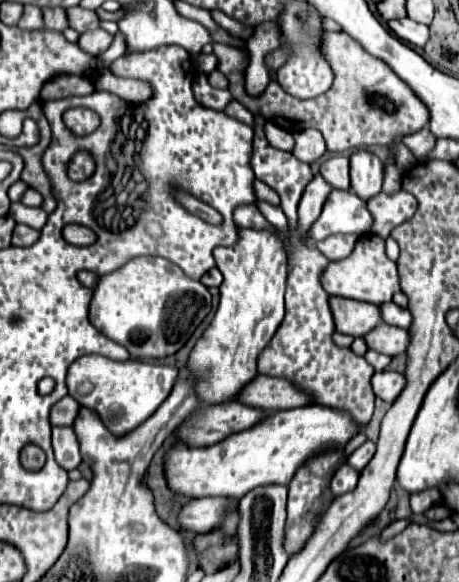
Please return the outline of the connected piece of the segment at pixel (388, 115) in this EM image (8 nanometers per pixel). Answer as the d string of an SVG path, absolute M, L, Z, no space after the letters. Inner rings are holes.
M320 32L320 54L334 72L332 88L314 100L298 100L282 90L278 80L270 80L260 96L250 96L244 90L244 72L250 64L250 54L228 44L214 44L218 70L230 80L232 96L244 104L254 116L262 116L282 130L296 134L306 128L322 132L328 152L348 152L356 146L388 146L398 134L412 134L426 126L426 106L406 88L398 76L378 58L370 56L346 32Z

